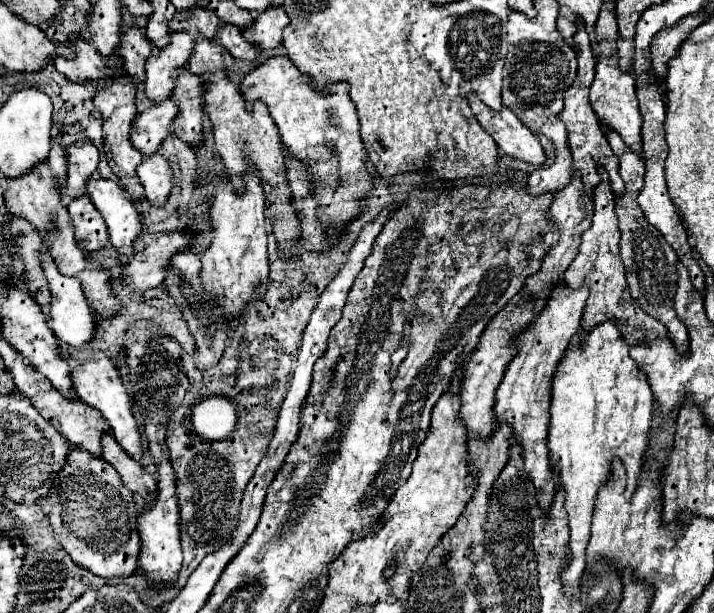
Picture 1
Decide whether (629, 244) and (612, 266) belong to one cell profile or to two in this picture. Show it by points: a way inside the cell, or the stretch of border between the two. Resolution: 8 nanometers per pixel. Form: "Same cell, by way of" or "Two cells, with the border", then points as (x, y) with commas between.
Two cells, with the border (615, 199), (618, 230), (621, 234), (619, 253), (625, 266), (631, 295), (640, 303), (640, 308), (646, 314), (653, 316), (665, 326)

